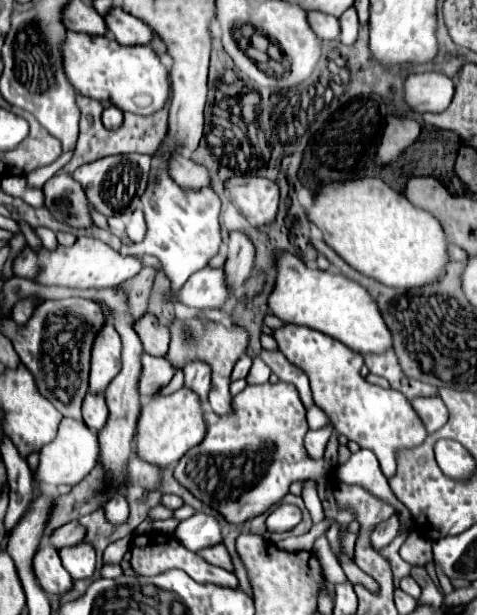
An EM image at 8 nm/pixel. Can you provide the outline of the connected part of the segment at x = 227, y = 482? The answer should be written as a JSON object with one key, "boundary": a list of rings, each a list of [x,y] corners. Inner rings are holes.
{"boundary":[[[263,383],[249,385],[237,397],[233,397],[233,411],[225,417],[213,413],[205,405],[205,423],[207,433],[201,445],[189,449],[185,457],[175,465],[173,477],[199,501],[219,511],[229,523],[245,523],[261,513],[265,513],[271,505],[279,503],[287,493],[293,481],[325,481],[333,467],[327,461],[313,461],[303,447],[303,437],[307,433],[305,407],[297,395],[297,389],[289,383]]]}

